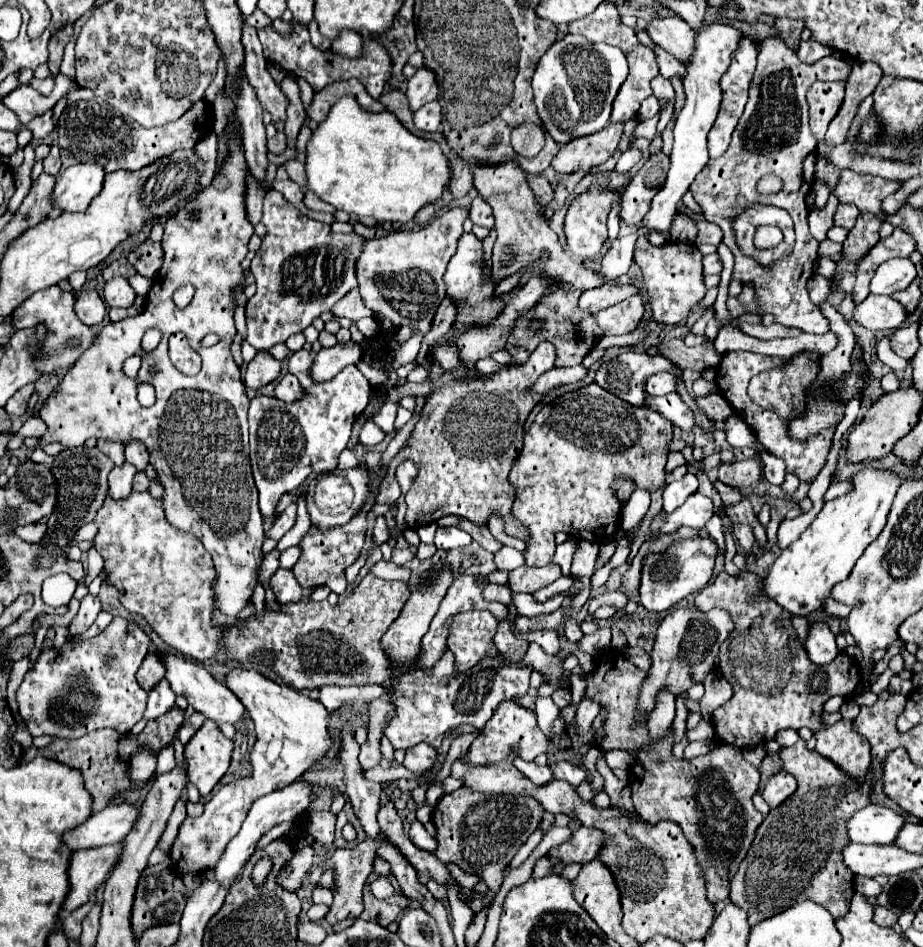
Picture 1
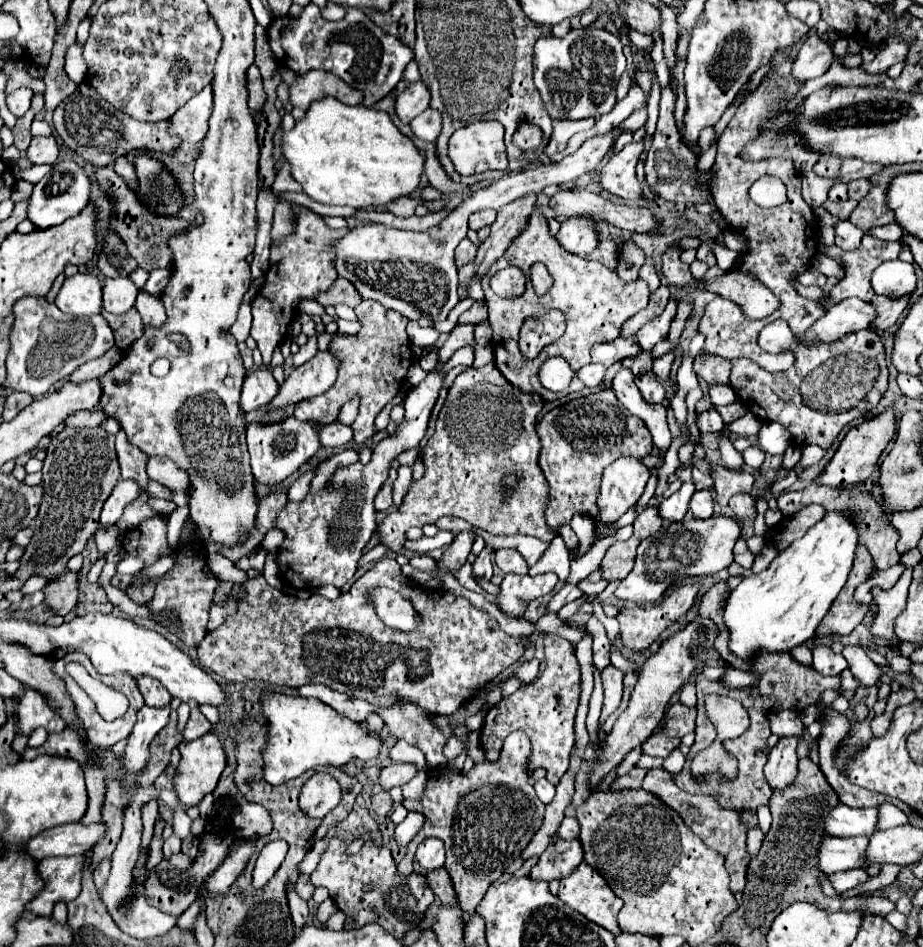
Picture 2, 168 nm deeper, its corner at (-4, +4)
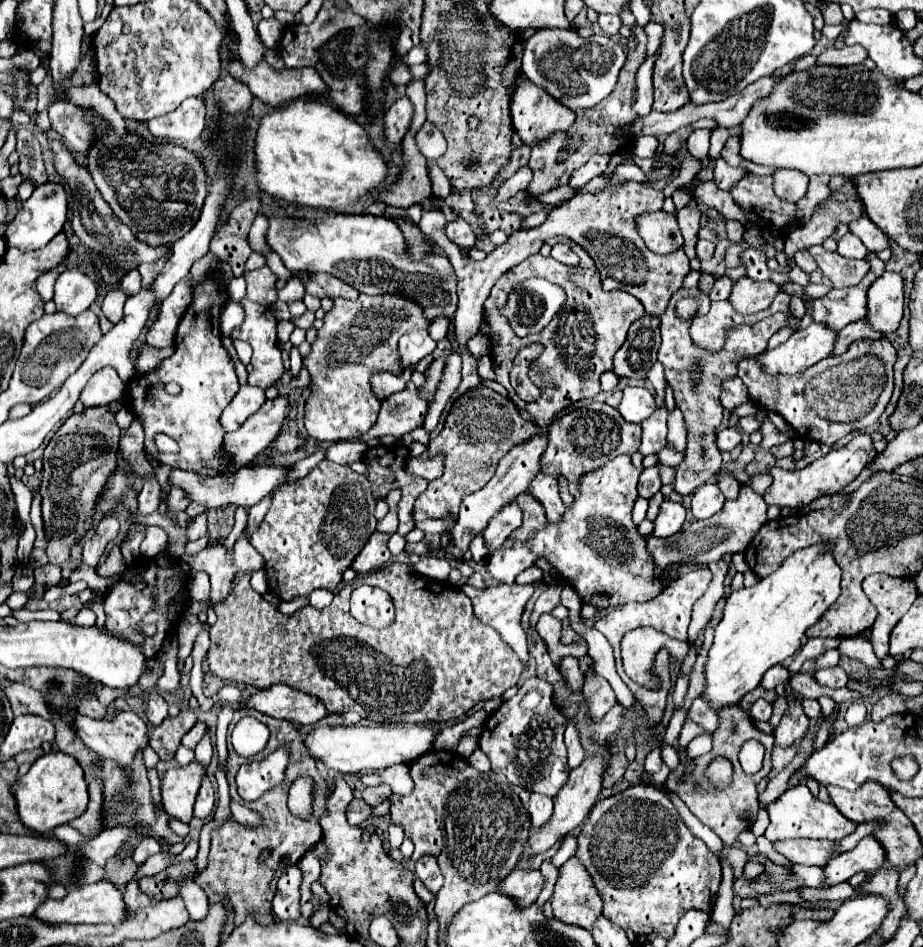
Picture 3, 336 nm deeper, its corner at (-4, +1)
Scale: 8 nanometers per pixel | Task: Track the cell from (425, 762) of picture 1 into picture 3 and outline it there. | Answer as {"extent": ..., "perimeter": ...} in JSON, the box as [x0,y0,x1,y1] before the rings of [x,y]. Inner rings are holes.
{"extent":[361,785,391,807],"perimeter":[[[379,785],[379,787],[367,787],[367,789],[363,789],[361,799],[363,799],[367,805],[377,807],[379,803],[383,803],[383,801],[389,797],[389,793],[391,793],[391,787],[387,787],[387,785]]]}

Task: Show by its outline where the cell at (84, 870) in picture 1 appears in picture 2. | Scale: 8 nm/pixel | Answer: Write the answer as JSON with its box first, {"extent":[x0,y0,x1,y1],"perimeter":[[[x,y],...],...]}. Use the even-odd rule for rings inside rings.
{"extent":[27,856,87,916],"perimeter":[[[57,856],[39,862],[45,888],[35,896],[27,910],[37,916],[51,916],[57,902],[71,902],[81,892],[81,876],[87,864],[87,856]]]}

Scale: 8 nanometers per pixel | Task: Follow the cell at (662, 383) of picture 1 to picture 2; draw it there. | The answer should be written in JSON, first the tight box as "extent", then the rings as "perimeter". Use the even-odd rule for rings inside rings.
{"extent":[637,372,667,404],"perimeter":[[[647,372],[647,374],[639,376],[639,378],[637,378],[637,386],[639,386],[639,390],[641,390],[643,398],[645,398],[645,400],[649,400],[649,402],[659,404],[659,402],[667,396],[665,386],[657,380],[657,376],[655,376],[653,372]]]}

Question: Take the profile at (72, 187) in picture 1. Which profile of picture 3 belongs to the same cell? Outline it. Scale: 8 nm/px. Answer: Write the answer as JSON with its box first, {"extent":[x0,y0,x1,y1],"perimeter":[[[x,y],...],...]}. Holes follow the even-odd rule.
{"extent":[1,183,67,251],"perimeter":[[[45,183],[45,185],[37,187],[33,191],[33,195],[23,203],[17,217],[7,225],[7,229],[3,231],[1,237],[5,239],[7,249],[15,247],[19,251],[35,251],[35,249],[41,249],[43,245],[47,245],[57,233],[61,233],[65,219],[67,219],[65,187],[55,185],[55,183]]]}

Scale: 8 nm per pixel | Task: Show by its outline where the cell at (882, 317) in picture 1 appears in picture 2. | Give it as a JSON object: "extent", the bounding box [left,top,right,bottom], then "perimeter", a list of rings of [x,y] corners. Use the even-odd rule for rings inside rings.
{"extent":[801,298,877,342],"perimeter":[[[857,298],[843,300],[841,304],[835,304],[827,310],[827,314],[813,324],[813,328],[801,336],[801,342],[809,340],[821,340],[821,342],[833,342],[837,338],[843,338],[849,332],[857,332],[863,328],[869,328],[873,324],[873,316],[877,316],[871,302],[861,302]]]}

